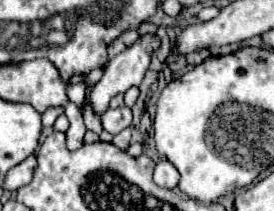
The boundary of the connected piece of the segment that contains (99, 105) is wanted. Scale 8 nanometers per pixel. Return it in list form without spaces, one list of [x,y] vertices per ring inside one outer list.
[[[147,35],[137,39],[131,47],[127,47],[107,63],[101,81],[91,87],[87,97],[87,103],[91,105],[95,115],[103,115],[107,111],[111,97],[115,97],[117,93],[125,93],[129,87],[141,83],[145,71],[149,69],[151,53],[157,47],[157,37]]]

